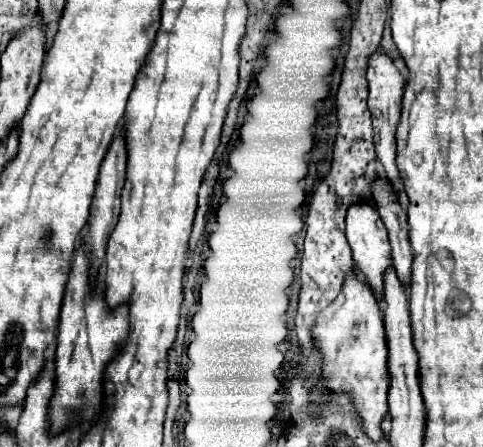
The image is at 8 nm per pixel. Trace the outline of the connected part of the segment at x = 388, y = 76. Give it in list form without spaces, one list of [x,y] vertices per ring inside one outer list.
[[[378,48],[370,58],[368,58],[368,68],[366,68],[366,82],[370,88],[368,94],[368,108],[372,112],[372,122],[374,122],[374,144],[376,144],[376,158],[380,160],[386,178],[394,184],[394,190],[402,190],[400,184],[400,174],[396,168],[396,140],[394,140],[394,130],[398,124],[398,116],[400,116],[400,100],[402,100],[402,92],[404,92],[404,78],[400,74],[400,70],[394,66],[394,60],[382,50]]]

